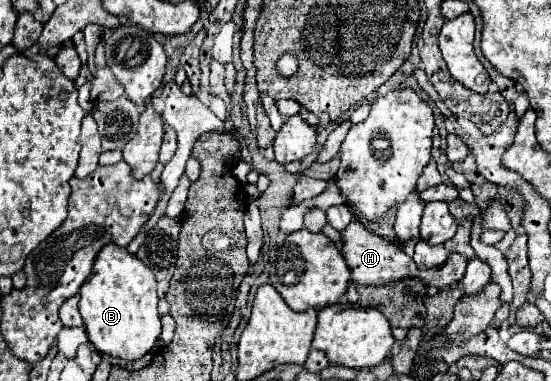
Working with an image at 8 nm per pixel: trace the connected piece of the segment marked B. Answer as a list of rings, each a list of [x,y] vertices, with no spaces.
[[[108,244],[98,252],[90,280],[80,288],[80,314],[90,342],[100,354],[128,362],[140,360],[160,338],[158,294],[152,270],[126,248]]]

